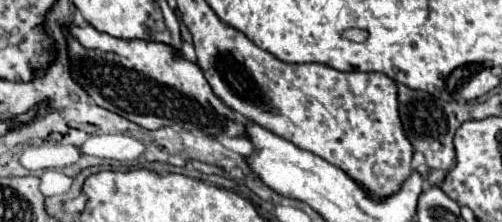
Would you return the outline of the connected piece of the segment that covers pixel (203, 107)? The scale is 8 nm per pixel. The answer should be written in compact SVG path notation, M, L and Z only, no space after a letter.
M72 24L64 30L68 38L72 78L88 92L90 100L116 112L146 130L184 124L190 132L228 134L244 138L244 120L232 112L208 86L198 64L184 60L170 46L150 40L118 40L96 28Z

